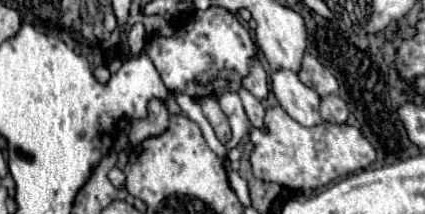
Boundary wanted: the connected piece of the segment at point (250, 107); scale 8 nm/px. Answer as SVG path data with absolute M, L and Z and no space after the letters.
M240 88L240 92L238 92L238 96L242 98L242 104L244 104L244 110L246 110L246 116L250 118L250 122L252 122L252 126L256 126L256 128L260 128L262 124L264 124L264 114L266 114L266 110L264 110L264 106L262 106L262 102L260 100L256 100L246 88Z

